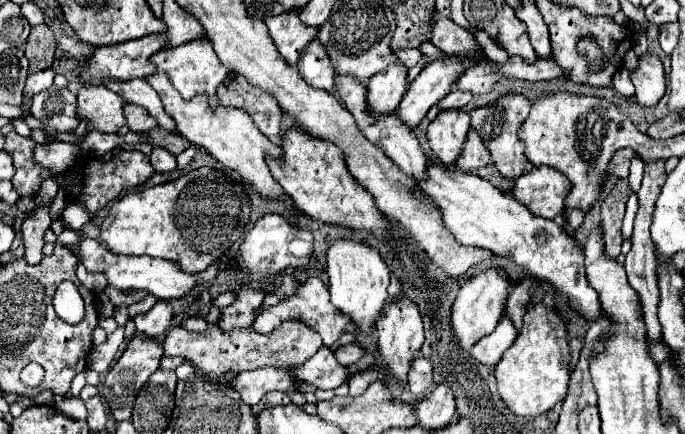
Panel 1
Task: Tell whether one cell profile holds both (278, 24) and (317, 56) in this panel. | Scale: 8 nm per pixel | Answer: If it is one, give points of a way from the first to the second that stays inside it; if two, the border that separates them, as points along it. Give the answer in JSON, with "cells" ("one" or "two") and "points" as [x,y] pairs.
{"cells":"two","points":[[297,66],[303,49],[313,40],[313,37],[317,34]]}

